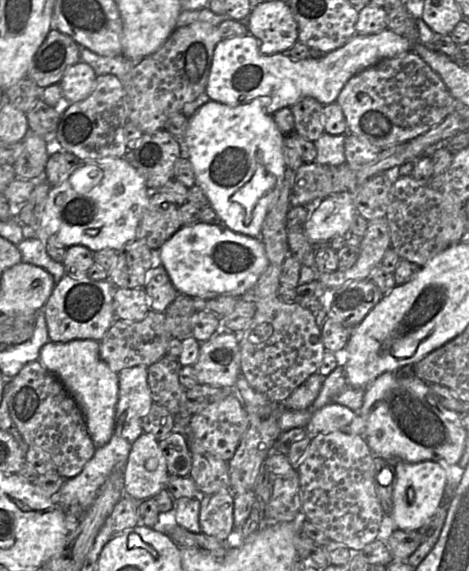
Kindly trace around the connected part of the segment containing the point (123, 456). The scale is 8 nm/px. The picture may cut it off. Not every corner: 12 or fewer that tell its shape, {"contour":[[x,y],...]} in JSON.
{"contour":[[148,367],[118,374],[115,426],[81,473],[52,498],[67,515],[88,510],[123,471],[153,403]]}

